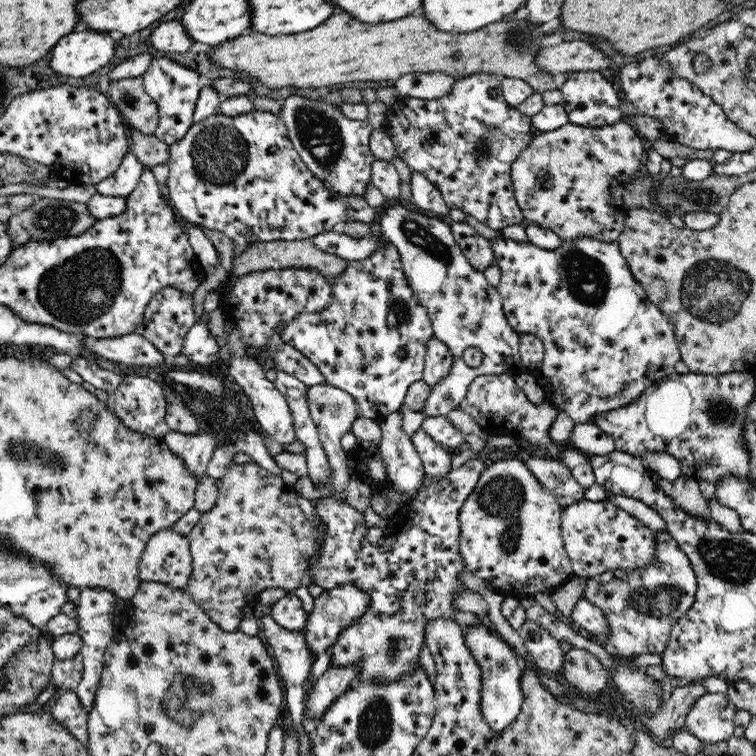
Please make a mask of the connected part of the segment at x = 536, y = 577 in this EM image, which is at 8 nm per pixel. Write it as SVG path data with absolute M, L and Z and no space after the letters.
M518 458L489 461L488 468L480 474L476 486L472 487L468 498L464 500L464 504L462 504L460 512L458 512L458 521L460 523L460 553L462 553L466 565L470 568L471 575L490 582L498 591L506 596L514 597L518 602L523 599L530 599L533 595L538 594L538 592L550 592L554 588L558 588L572 580L574 578L574 572L562 538L561 519L563 510L564 508L558 503L556 495L552 495L550 489L546 489L538 481L538 478L536 478L533 471L528 467L526 461Z

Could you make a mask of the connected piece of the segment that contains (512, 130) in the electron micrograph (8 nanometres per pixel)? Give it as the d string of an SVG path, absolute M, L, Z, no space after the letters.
M493 72L486 73L474 73L467 77L458 78L456 84L454 84L454 90L452 94L448 94L445 98L439 100L423 100L422 98L404 98L400 97L395 104L387 108L387 117L383 125L383 130L390 137L390 140L395 146L397 156L400 157L406 164L413 170L413 172L419 172L422 176L425 176L440 192L446 204L456 210L462 210L467 216L471 216L492 228L503 229L506 226L514 226L514 224L524 225L524 218L516 199L514 198L513 185L511 184L511 164L517 157L517 154L526 148L527 144L535 136L530 122L530 117L524 115L518 111L518 108L510 106L506 103L504 95L501 89L501 76L494 74Z

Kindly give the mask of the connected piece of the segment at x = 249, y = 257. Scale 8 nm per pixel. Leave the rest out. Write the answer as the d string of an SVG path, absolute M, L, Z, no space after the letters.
M300 239L300 240L269 240L270 242L256 242L246 252L242 252L235 256L232 260L232 270L236 276L246 274L256 270L279 269L288 267L314 267L318 271L324 273L327 277L336 277L349 264L349 260L323 252L315 243L314 239Z

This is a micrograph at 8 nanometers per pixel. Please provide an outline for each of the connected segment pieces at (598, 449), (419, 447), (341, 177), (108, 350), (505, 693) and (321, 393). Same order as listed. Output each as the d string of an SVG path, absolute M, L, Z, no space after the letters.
M596 423L575 424L567 446L588 456L602 456L616 450L615 439L602 431Z
M424 425L418 427L418 430L412 433L410 439L418 452L419 458L422 459L426 476L436 476L437 481L451 471L450 468L454 465L452 463L454 453L446 450L438 441L434 441L430 433L424 429Z
M300 96L289 97L283 108L281 118L286 123L293 147L324 188L338 198L365 198L372 183L372 164L377 159L370 148L373 128L367 119L350 120L330 102Z
M137 332L109 339L93 339L83 335L79 340L85 356L95 356L112 362L138 365L144 369L164 360L163 354Z
M469 627L464 631L464 639L468 641L468 647L472 655L482 665L482 713L486 722L494 731L500 733L504 728L513 724L520 715L524 702L524 691L522 691L522 660L516 651L506 643L502 637L494 637L483 627Z
M318 384L318 386L310 386L307 393L309 402L309 410L319 432L319 440L322 441L322 445L326 455L329 459L330 468L330 481L331 498L340 501L340 503L347 500L347 487L354 478L354 472L349 469L349 460L347 454L342 448L341 438L350 430L351 422L358 416L357 404L354 399L343 390L334 388L329 384Z

